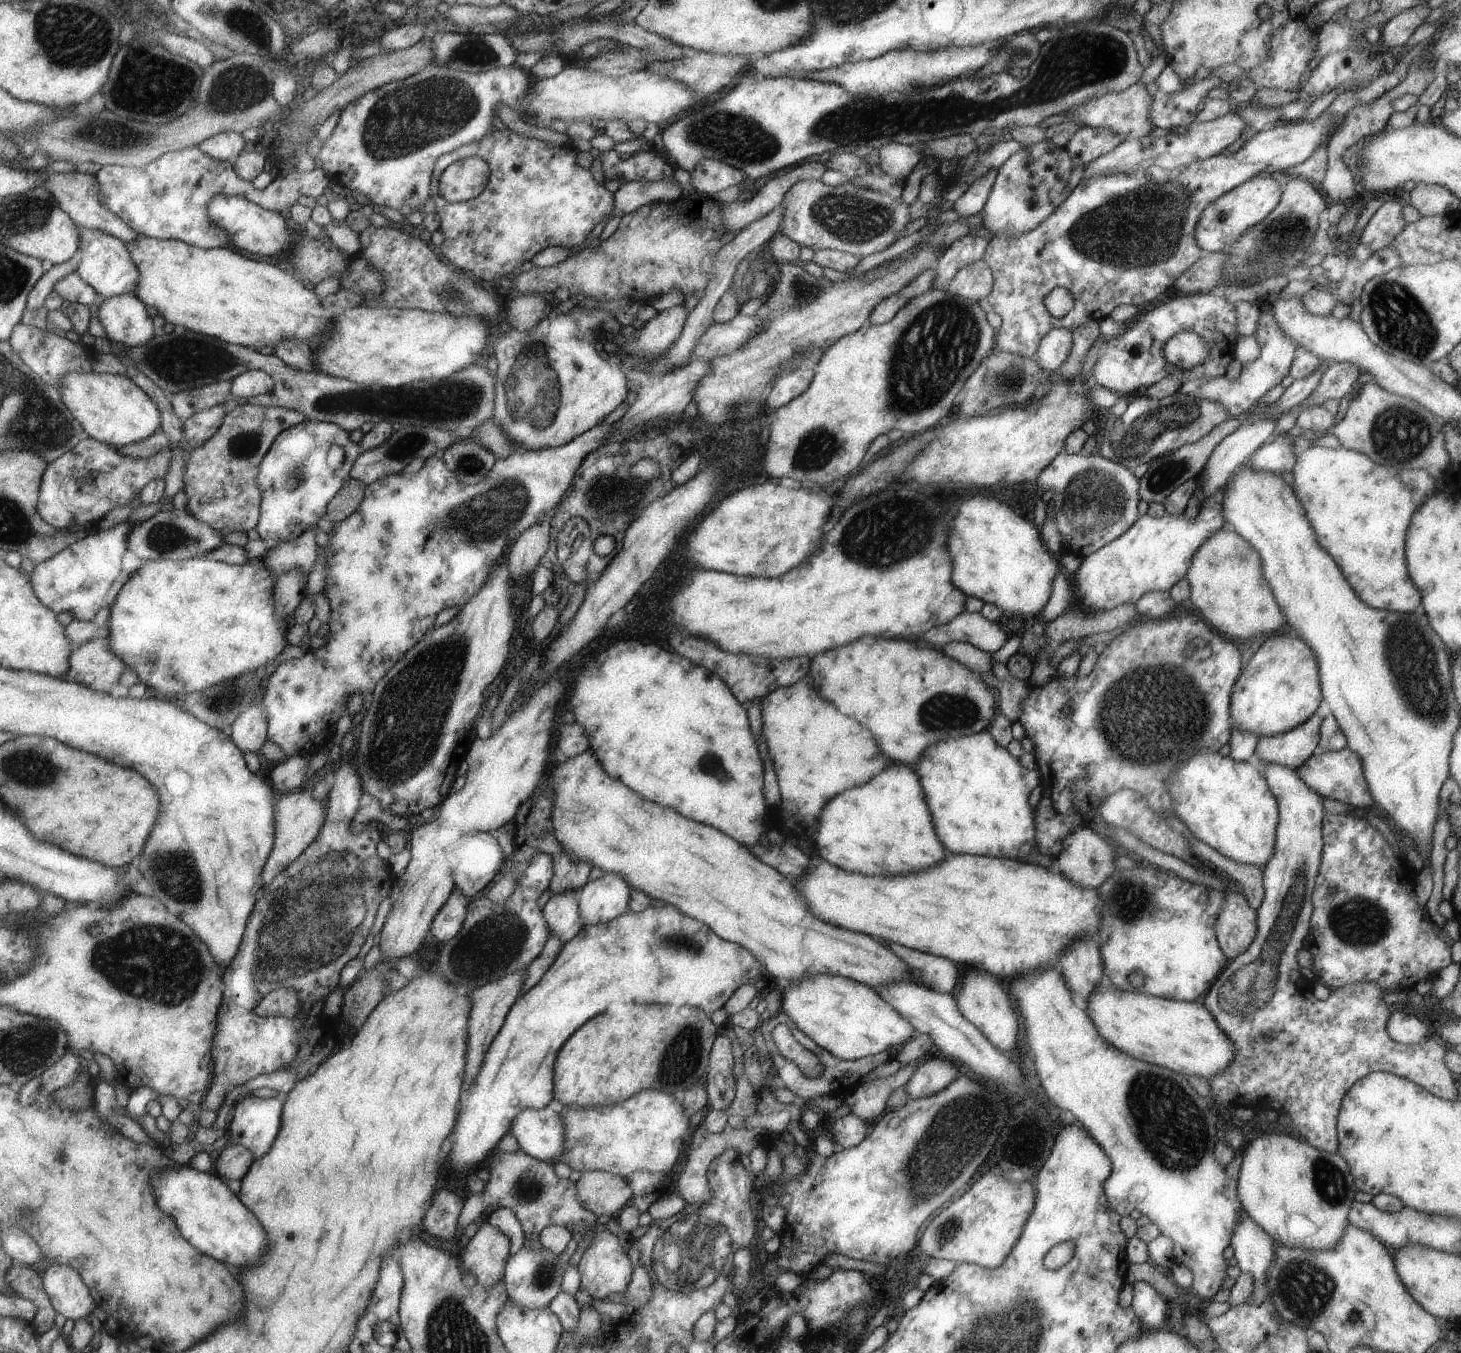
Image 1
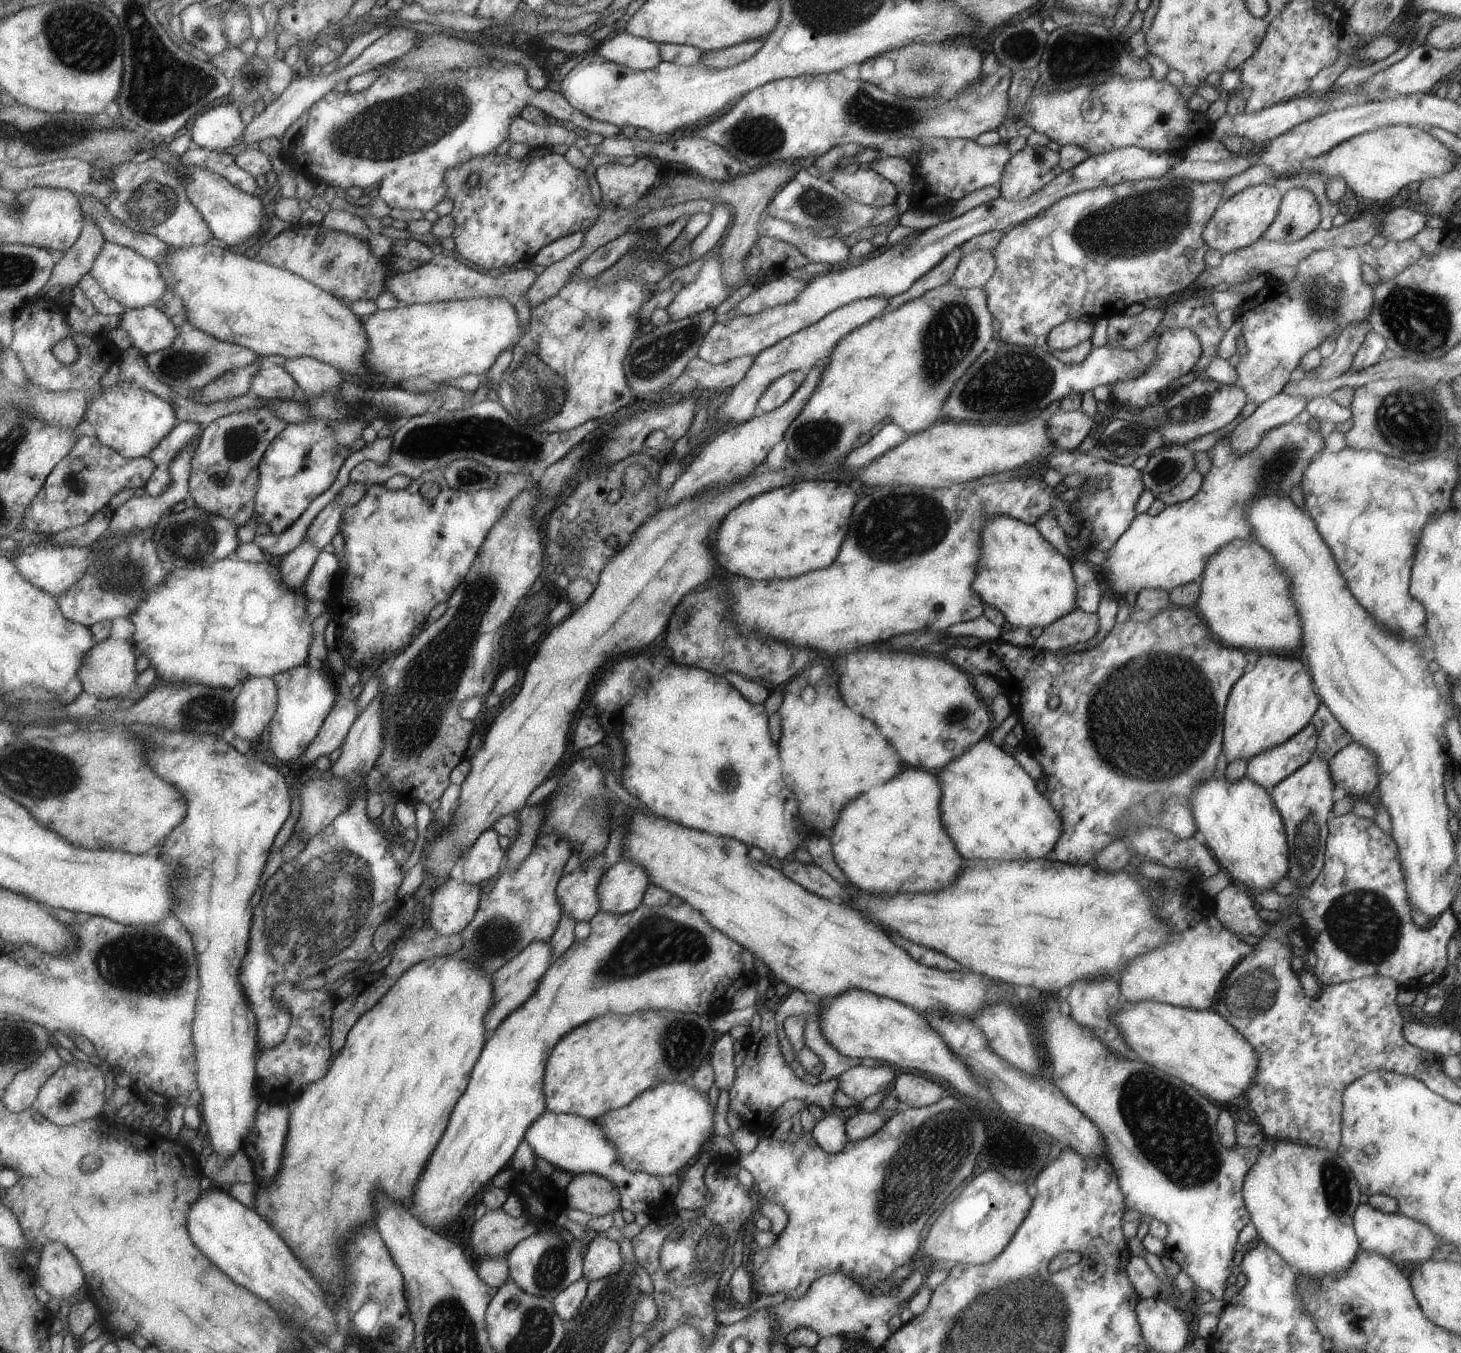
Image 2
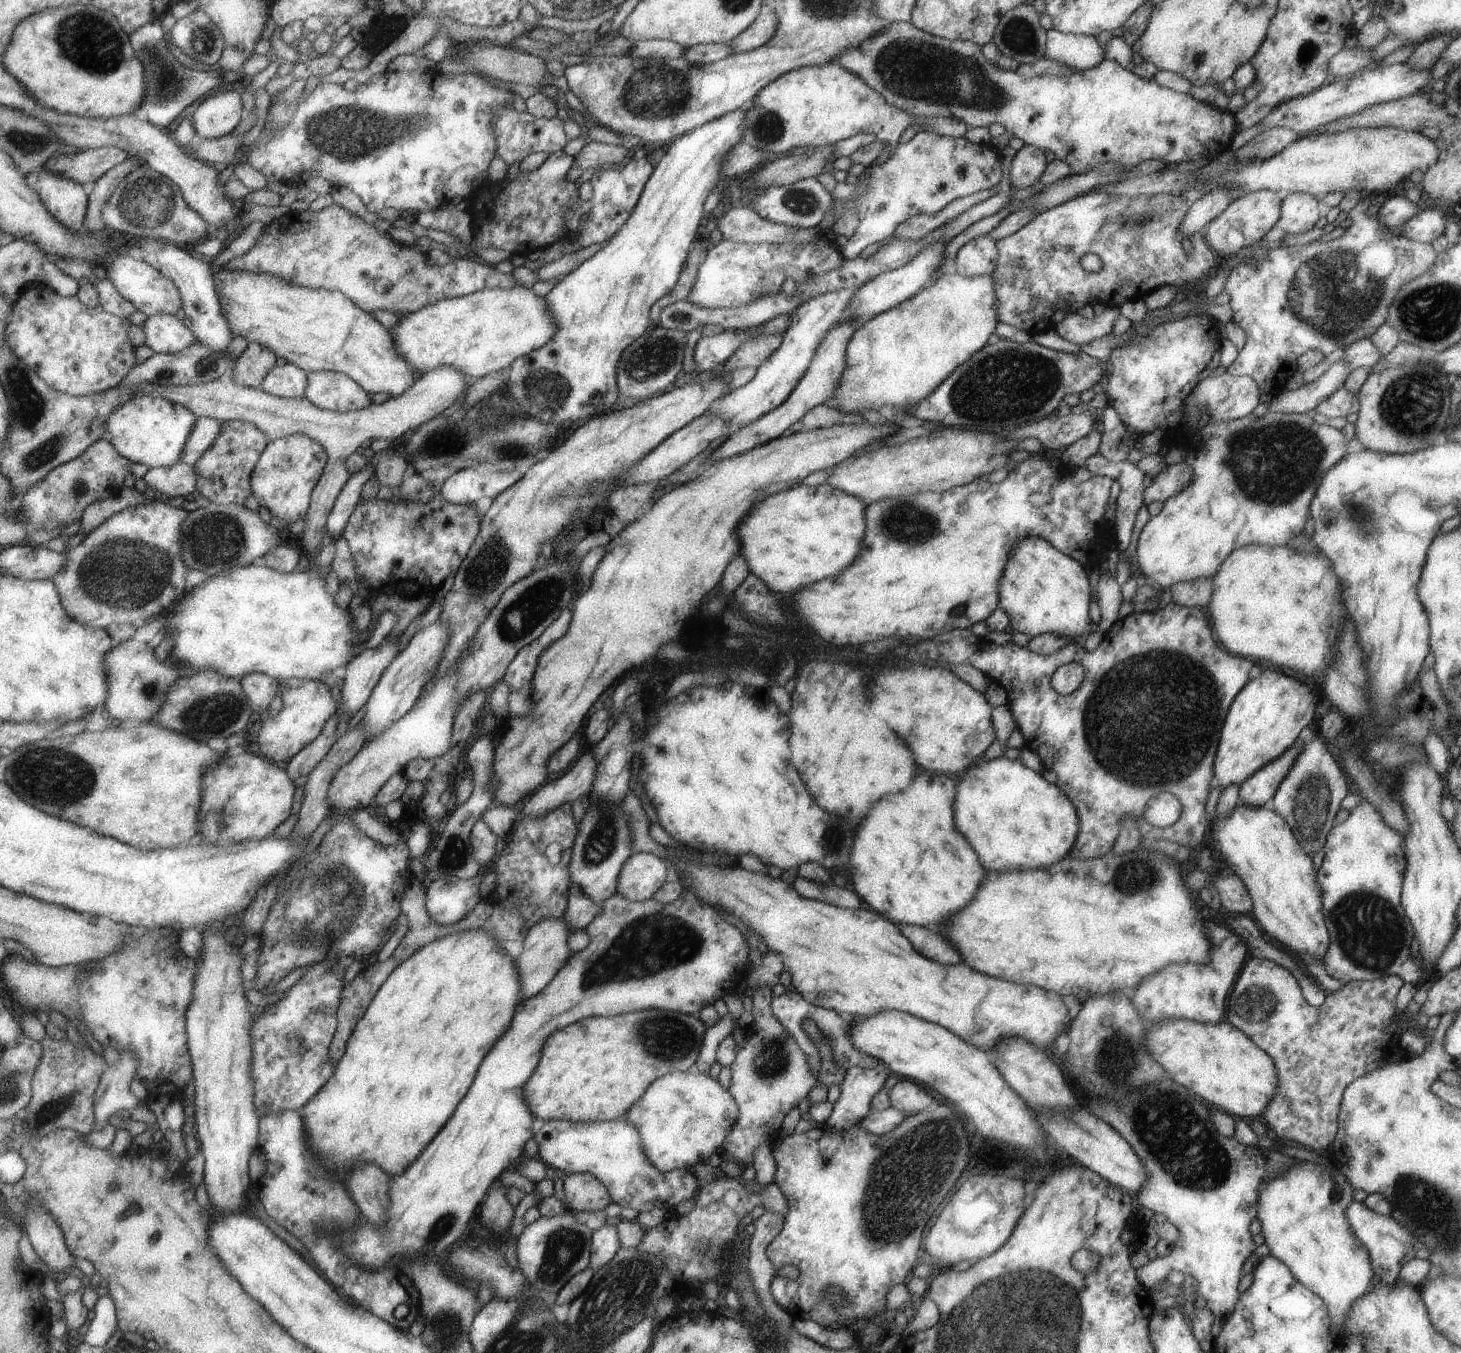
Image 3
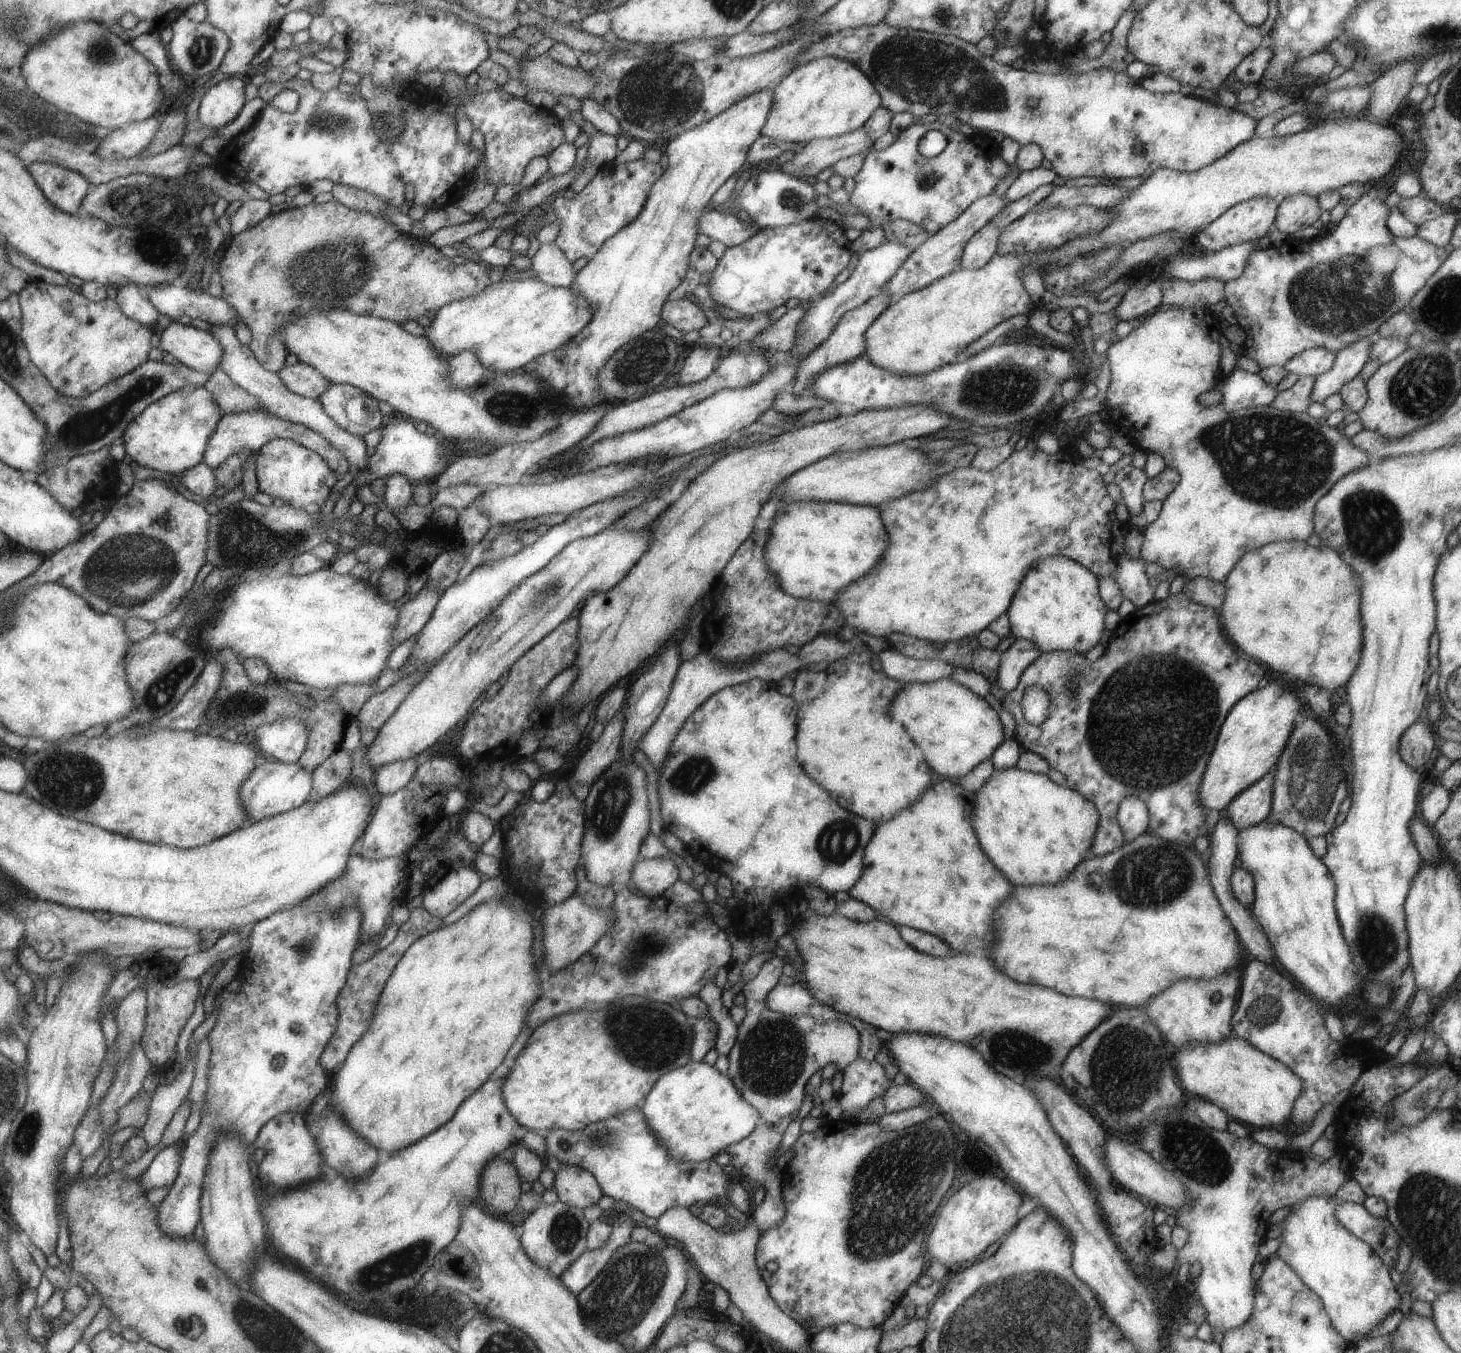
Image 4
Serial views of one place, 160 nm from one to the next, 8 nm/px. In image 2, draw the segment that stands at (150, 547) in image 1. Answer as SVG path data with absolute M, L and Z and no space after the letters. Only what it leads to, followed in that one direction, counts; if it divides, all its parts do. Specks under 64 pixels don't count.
M193 506L180 513L165 515L154 527L154 539L162 562L169 562L175 568L195 568L233 556L241 544L237 542L238 528L232 520Z

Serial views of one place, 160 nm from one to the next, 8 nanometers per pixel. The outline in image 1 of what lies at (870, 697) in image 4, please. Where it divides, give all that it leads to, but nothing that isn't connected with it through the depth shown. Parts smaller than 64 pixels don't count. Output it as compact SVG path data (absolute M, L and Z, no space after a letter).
M809 676L789 686L777 687L756 702L760 706L760 734L767 740L768 756L773 758L783 808L799 826L813 828L827 798L845 788L865 784L865 780L885 768L887 760L869 736L869 730L843 716L833 704L821 700L815 690L811 692Z

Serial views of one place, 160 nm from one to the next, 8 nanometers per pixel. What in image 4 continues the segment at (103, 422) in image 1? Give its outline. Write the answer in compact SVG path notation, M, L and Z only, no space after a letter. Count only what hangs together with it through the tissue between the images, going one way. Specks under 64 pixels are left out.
M204 386L188 387L151 404L143 414L136 416L131 426L127 428L122 441L125 444L127 455L138 465L169 475L179 475L203 462L211 436L217 432L217 426L221 424L224 416L223 410L219 408L219 404L209 390L206 390Z

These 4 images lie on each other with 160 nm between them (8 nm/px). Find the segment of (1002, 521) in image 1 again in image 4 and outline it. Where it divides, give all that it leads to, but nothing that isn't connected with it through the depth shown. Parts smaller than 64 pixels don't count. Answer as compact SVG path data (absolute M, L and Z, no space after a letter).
M1053 555L1037 559L1022 576L1006 610L1011 636L1033 641L1043 653L1065 651L1085 654L1091 646L1101 643L1107 636L1109 611L1099 596L1098 584L1098 578L1092 572L1070 558Z

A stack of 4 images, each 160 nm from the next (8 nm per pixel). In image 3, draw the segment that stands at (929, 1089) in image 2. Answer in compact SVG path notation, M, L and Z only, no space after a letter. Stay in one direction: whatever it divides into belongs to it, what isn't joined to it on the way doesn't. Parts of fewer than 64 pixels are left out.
M898 1080L888 1094L890 1106L904 1114L927 1110L933 1098L925 1088L919 1088L909 1080Z

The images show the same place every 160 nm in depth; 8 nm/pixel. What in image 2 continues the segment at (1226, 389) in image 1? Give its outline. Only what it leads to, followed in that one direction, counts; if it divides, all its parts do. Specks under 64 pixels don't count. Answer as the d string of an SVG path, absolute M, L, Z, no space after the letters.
M1411 239L1387 241L1379 249L1372 248L1369 243L1349 248L1330 247L1312 252L1307 258L1300 260L1295 266L1295 278L1287 284L1280 282L1273 273L1268 274L1266 283L1236 310L1236 313L1242 316L1241 334L1246 344L1246 353L1240 356L1239 362L1234 366L1236 381L1233 385L1245 393L1246 402L1252 402L1256 406L1275 396L1288 382L1289 373L1297 368L1301 356L1308 350L1317 349L1329 333L1340 332L1345 325L1353 321L1367 324L1366 318L1373 302L1373 295L1372 288L1363 284L1361 280L1361 264L1371 266L1380 281L1393 278L1398 272L1417 262L1421 255L1421 249Z

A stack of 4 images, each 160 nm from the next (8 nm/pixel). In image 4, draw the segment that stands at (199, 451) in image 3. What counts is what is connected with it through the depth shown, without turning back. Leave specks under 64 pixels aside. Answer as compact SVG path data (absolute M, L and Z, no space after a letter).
M249 410L249 412L235 412L235 414L227 414L221 420L221 424L217 426L217 432L211 436L209 448L205 450L203 463L207 464L211 469L219 468L229 456L239 454L244 451L257 452L267 442L273 439L293 440L296 444L305 446L308 450L319 454L329 464L329 468L337 474L337 480L341 480L343 475L349 470L343 454L335 452L335 448L331 444L327 444L321 438L321 434L317 435L313 430L307 430L305 426L297 425L285 420L281 420L273 415L267 414L263 410Z

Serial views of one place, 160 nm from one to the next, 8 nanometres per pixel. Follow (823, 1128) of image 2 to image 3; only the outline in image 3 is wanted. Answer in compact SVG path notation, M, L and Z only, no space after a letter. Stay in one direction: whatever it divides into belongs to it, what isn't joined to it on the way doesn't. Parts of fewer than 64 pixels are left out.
M877 1063L872 1069L851 1067L845 1070L839 1098L832 1104L831 1114L824 1120L824 1126L833 1134L848 1131L871 1110L873 1095L883 1088L889 1076L885 1063Z

